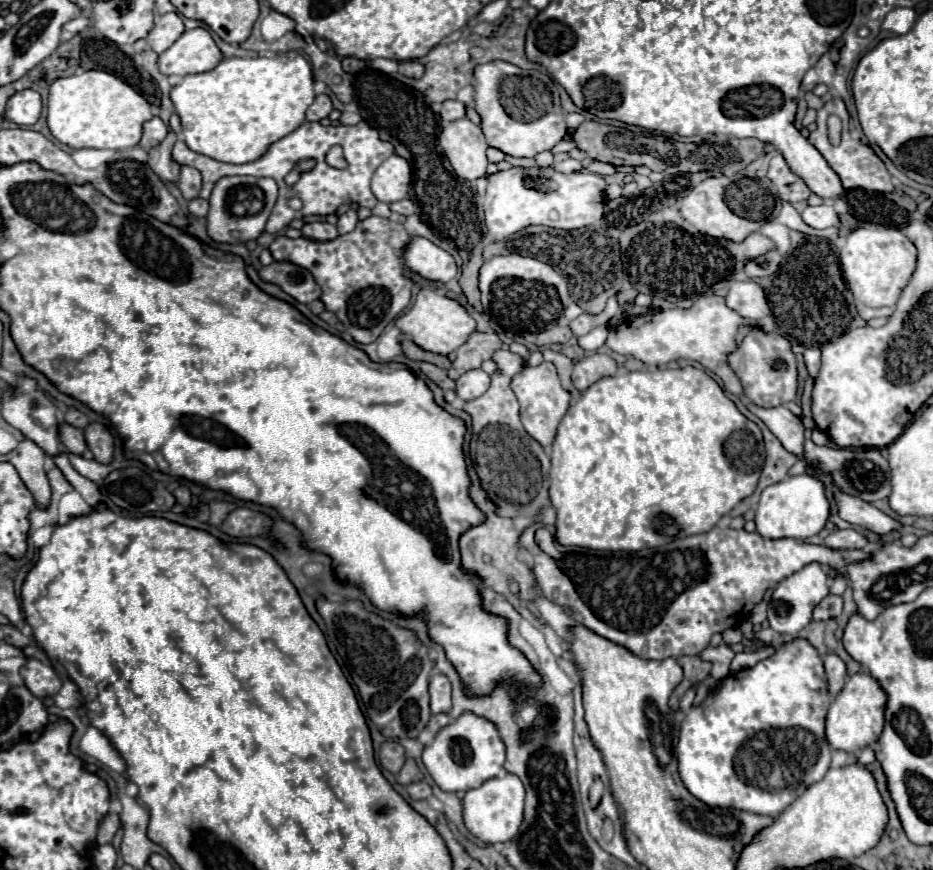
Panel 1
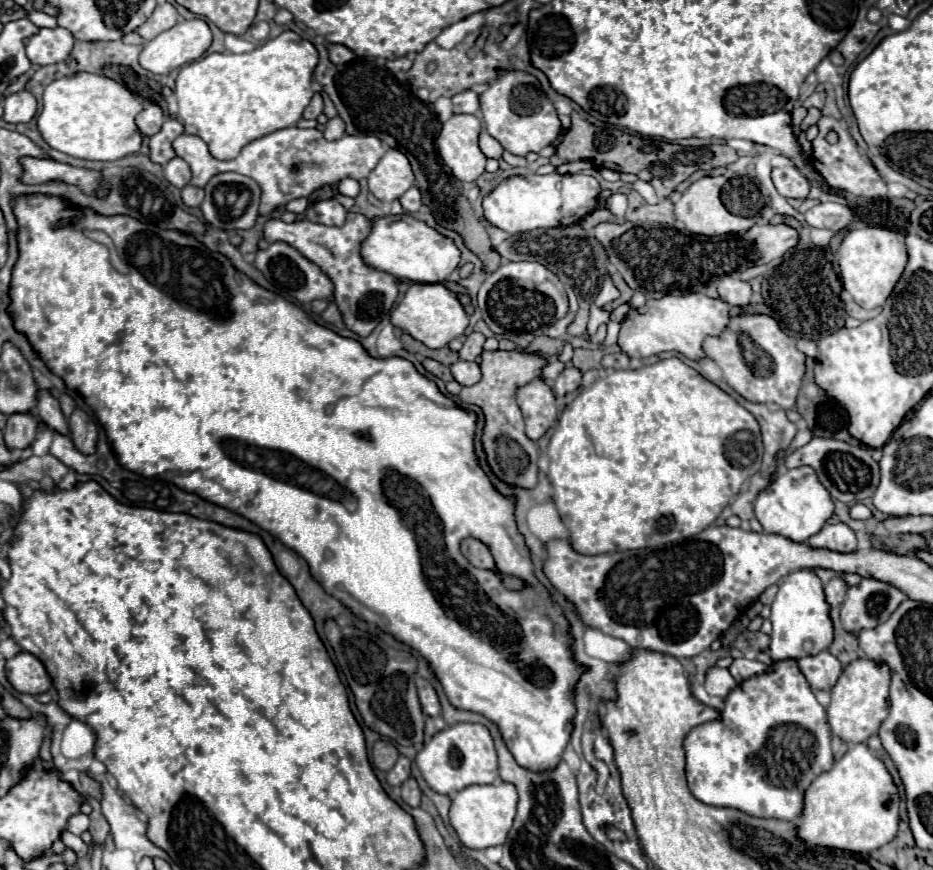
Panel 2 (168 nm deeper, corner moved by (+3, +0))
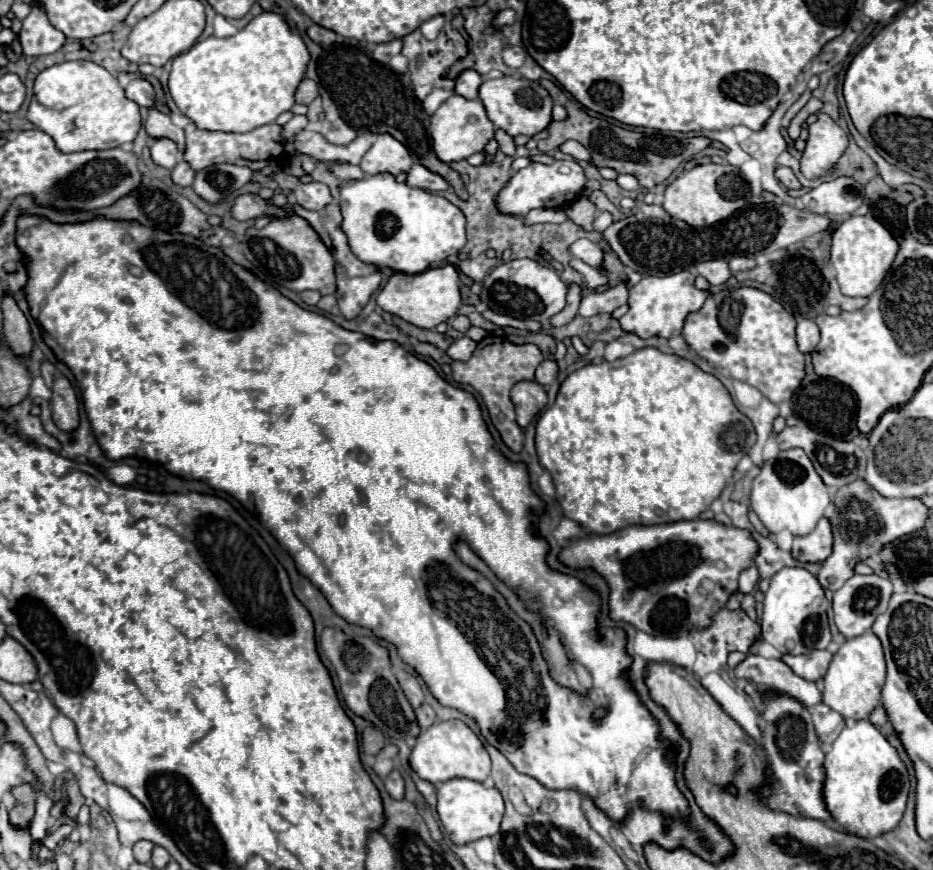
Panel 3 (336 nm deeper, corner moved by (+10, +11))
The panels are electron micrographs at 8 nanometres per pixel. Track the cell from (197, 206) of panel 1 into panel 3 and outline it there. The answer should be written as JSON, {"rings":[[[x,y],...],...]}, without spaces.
{"rings":[[[180,161],[174,169],[172,169],[172,181],[180,187],[190,187],[194,181],[194,171],[190,169],[190,165],[186,161]]]}

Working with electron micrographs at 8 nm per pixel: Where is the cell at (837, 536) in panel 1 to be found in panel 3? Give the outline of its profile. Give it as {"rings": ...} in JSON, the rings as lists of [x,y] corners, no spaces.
{"rings":[[[824,517],[818,521],[818,525],[812,533],[802,535],[802,537],[794,537],[792,555],[796,557],[796,561],[802,561],[802,563],[824,561],[832,553],[832,547],[834,547],[832,525]]]}

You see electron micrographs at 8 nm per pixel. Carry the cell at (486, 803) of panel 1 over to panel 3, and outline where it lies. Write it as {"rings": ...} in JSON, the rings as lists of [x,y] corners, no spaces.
{"rings":[[[450,779],[438,787],[436,809],[452,843],[466,845],[482,837],[492,837],[500,831],[500,821],[504,815],[504,799],[496,787],[486,787],[472,779]]]}

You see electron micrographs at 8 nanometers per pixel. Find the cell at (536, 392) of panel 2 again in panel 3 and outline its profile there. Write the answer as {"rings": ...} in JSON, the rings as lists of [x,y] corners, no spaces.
{"rings":[[[520,381],[512,387],[512,403],[516,407],[516,421],[520,427],[526,427],[548,403],[546,391],[536,381]]]}

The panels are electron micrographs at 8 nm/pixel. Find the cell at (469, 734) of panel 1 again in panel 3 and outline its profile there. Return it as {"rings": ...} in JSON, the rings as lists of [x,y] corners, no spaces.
{"rings":[[[450,719],[434,723],[422,735],[418,735],[418,741],[410,753],[410,767],[422,779],[432,781],[434,785],[454,777],[466,777],[484,783],[490,775],[490,755],[484,749],[480,737],[464,721]]]}

